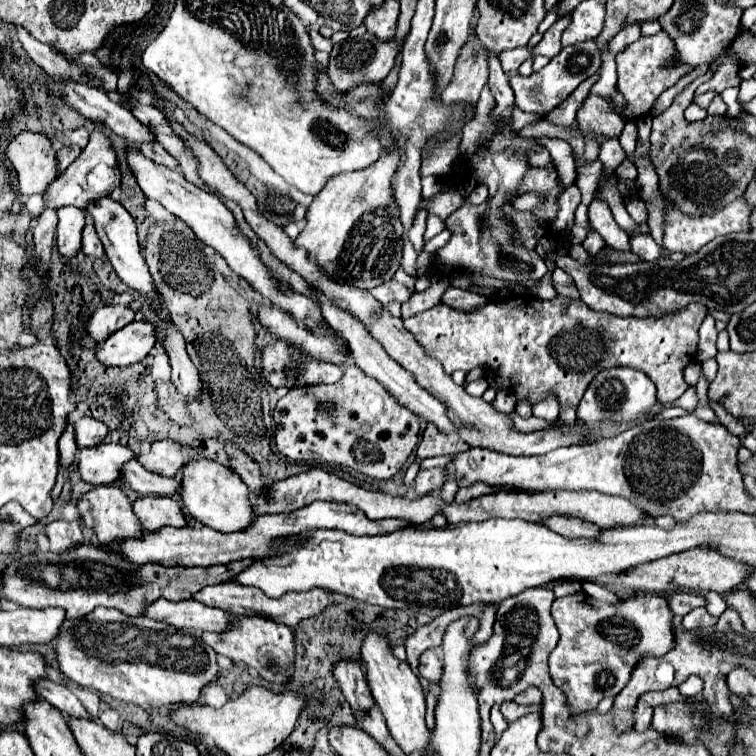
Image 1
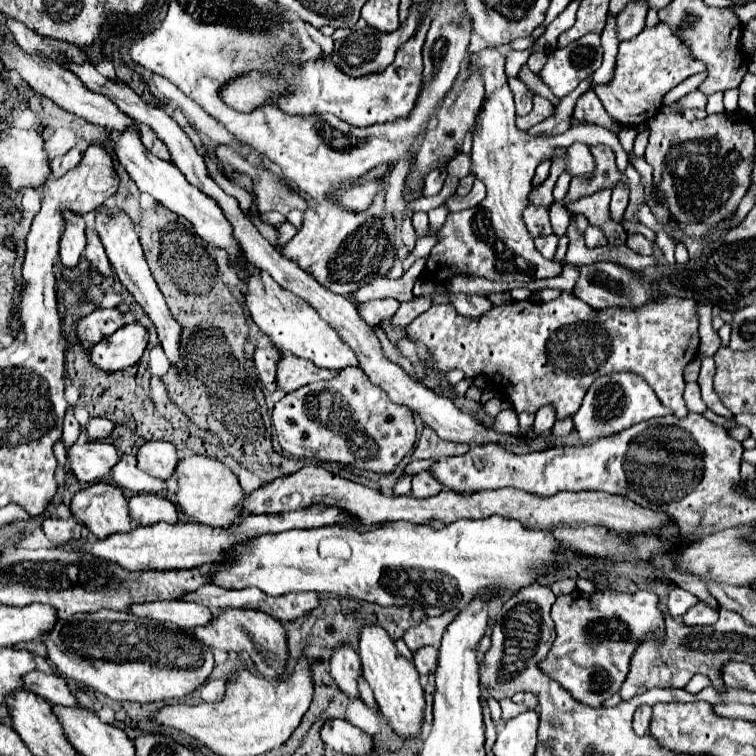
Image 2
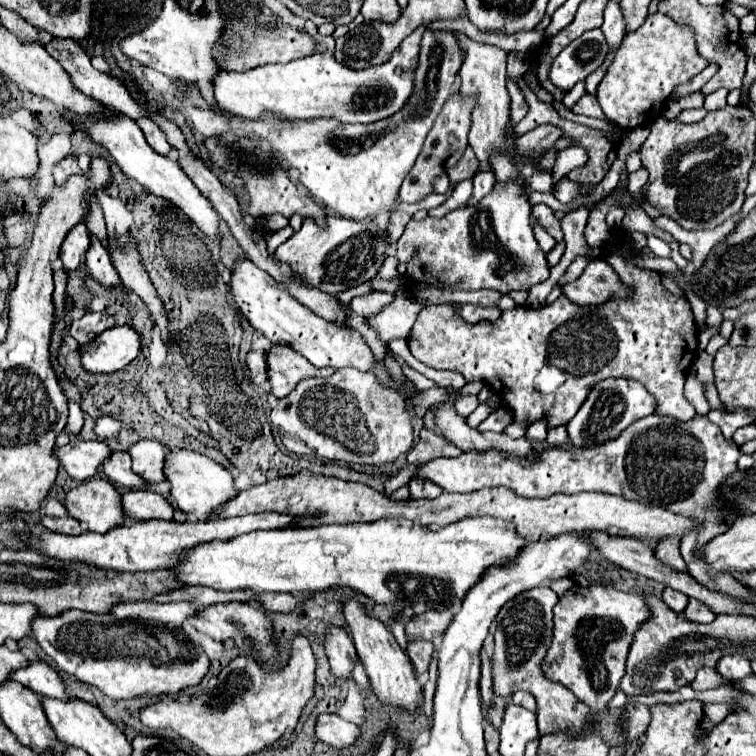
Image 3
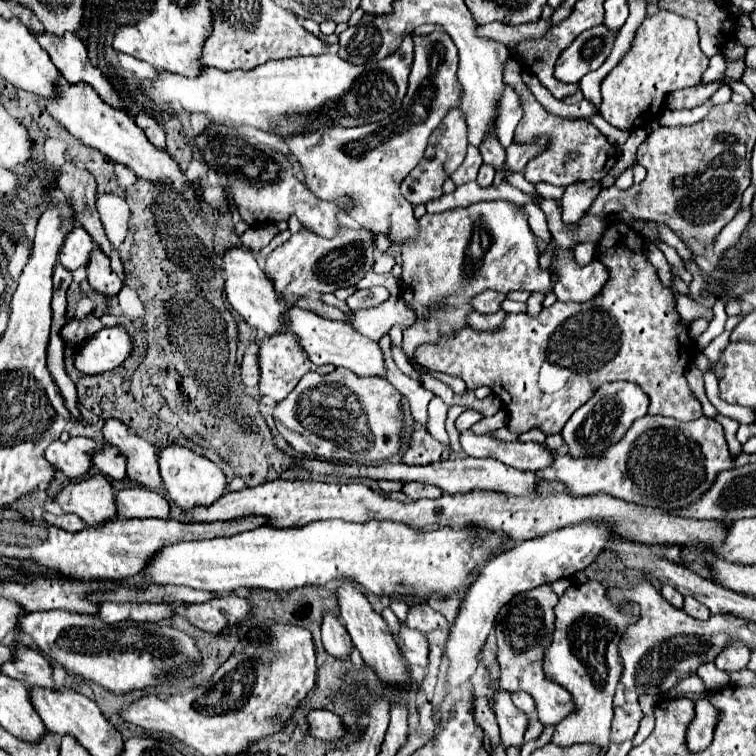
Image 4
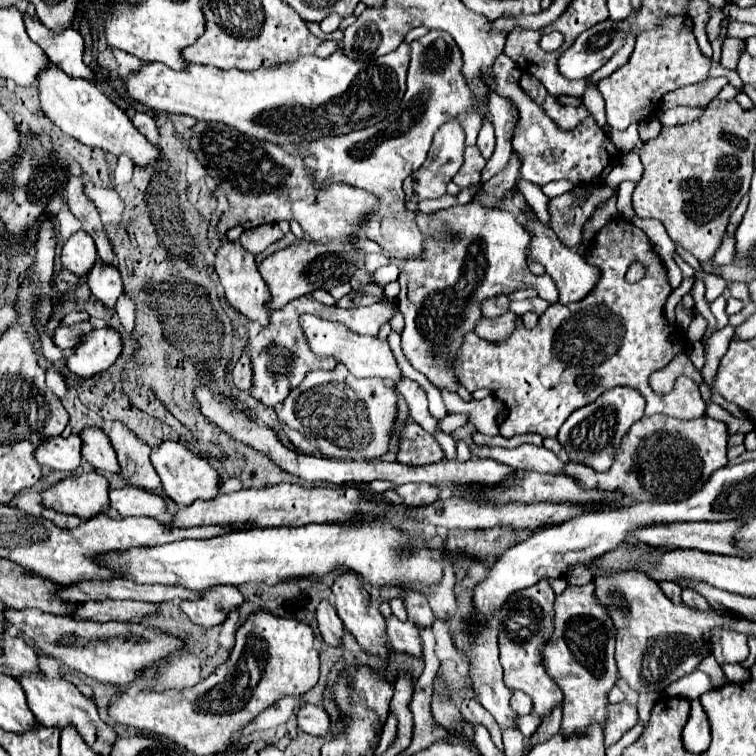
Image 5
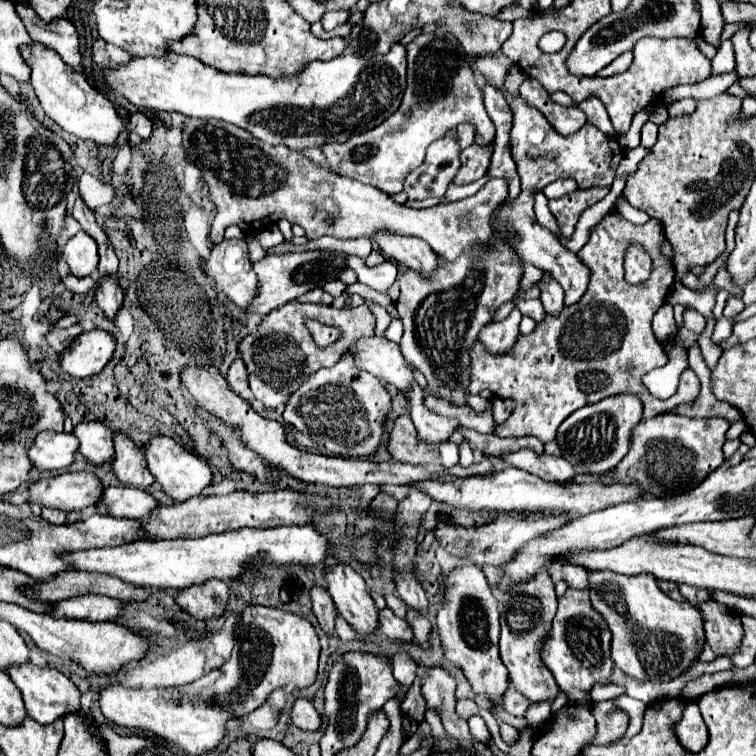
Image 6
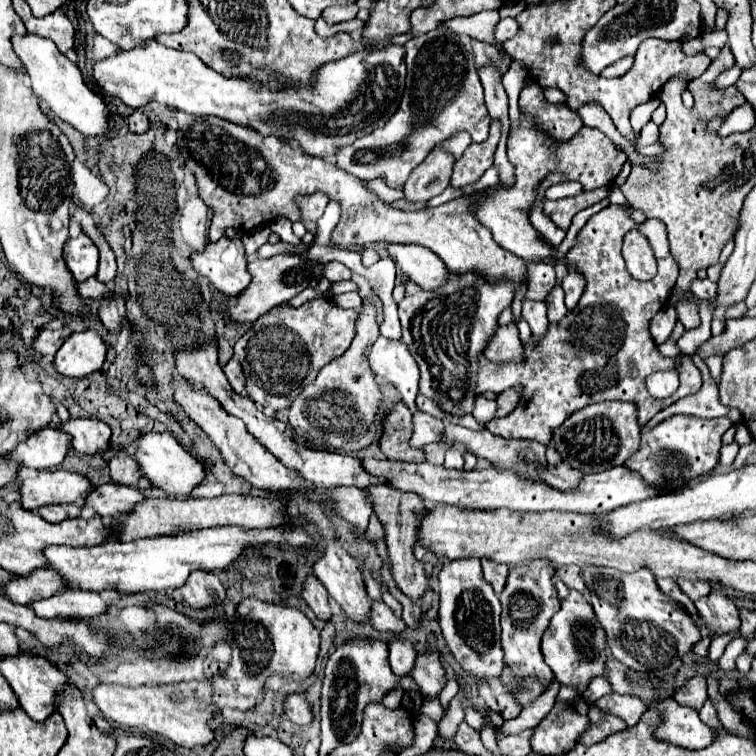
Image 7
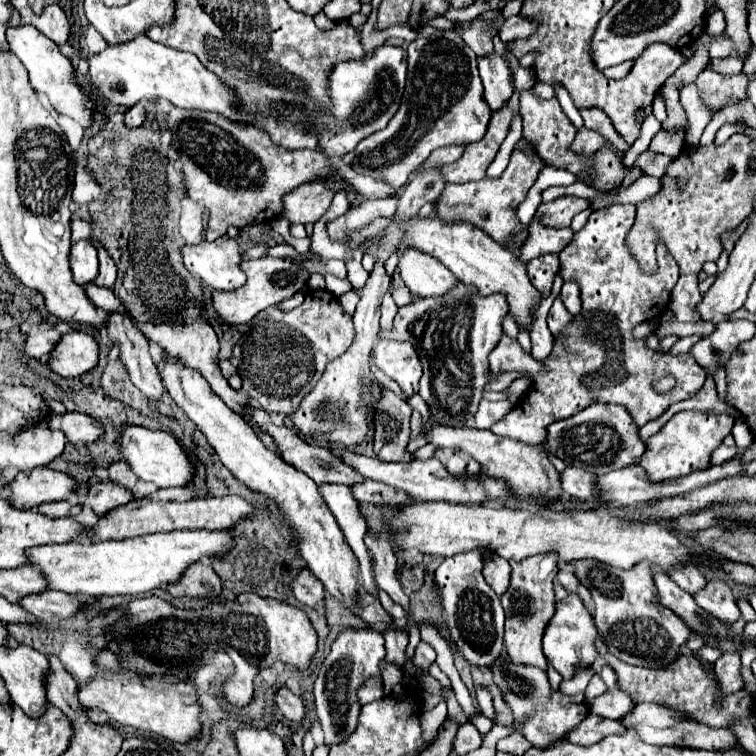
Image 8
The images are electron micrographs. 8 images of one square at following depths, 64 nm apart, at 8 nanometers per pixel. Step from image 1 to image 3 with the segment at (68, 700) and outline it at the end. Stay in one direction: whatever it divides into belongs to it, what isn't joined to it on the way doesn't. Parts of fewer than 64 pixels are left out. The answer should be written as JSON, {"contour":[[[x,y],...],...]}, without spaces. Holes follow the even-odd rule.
{"contour":[[[36,660],[36,662],[28,662],[28,666],[18,668],[10,674],[12,680],[28,686],[30,690],[44,694],[44,696],[52,696],[52,698],[60,698],[66,700],[68,694],[58,678],[58,672],[44,660]]]}

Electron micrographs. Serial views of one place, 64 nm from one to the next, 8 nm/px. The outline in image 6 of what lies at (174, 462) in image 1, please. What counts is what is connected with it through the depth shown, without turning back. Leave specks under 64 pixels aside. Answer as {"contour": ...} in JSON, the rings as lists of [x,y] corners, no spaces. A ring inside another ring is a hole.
{"contour":[[[116,434],[114,448],[116,454],[112,458],[112,472],[122,484],[140,490],[146,490],[150,484],[154,484],[154,476],[148,472],[144,464],[142,450],[136,448],[132,440],[128,440],[122,434]]]}

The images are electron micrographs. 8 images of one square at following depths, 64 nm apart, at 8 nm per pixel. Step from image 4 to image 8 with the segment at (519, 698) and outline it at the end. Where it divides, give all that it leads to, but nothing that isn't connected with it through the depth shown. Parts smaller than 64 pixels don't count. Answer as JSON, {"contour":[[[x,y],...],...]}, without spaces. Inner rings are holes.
{"contour":[[[496,694],[496,696],[494,696],[494,710],[496,710],[496,716],[494,716],[494,724],[512,726],[512,720],[514,720],[514,716],[512,716],[510,708],[504,704],[504,700],[502,700],[502,696],[500,696],[500,694]]]}

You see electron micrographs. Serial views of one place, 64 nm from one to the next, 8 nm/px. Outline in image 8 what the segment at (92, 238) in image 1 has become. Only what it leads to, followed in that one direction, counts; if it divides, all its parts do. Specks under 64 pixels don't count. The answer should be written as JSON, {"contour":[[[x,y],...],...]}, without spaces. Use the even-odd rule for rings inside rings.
{"contour":[[[108,316],[108,338],[120,350],[120,362],[124,364],[132,384],[152,400],[160,400],[166,388],[158,376],[156,364],[148,352],[148,340],[134,328],[128,316]]]}

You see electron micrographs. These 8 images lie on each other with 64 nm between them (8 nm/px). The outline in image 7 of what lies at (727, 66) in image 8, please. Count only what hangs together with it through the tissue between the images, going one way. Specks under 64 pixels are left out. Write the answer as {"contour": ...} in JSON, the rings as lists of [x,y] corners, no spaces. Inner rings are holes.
{"contour":[[[734,64],[732,68],[728,68],[728,70],[724,70],[714,81],[714,86],[719,89],[727,88],[728,86],[732,86],[738,80],[738,74],[740,74],[740,68],[738,68],[738,64]]]}

